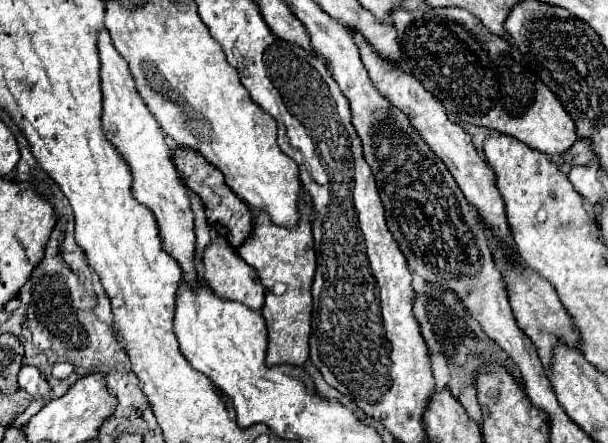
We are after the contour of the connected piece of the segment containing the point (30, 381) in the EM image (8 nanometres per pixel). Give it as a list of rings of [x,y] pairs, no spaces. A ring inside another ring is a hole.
[[[24,366],[18,374],[20,388],[32,396],[46,396],[50,392],[50,382],[42,378],[42,372],[36,366]]]

